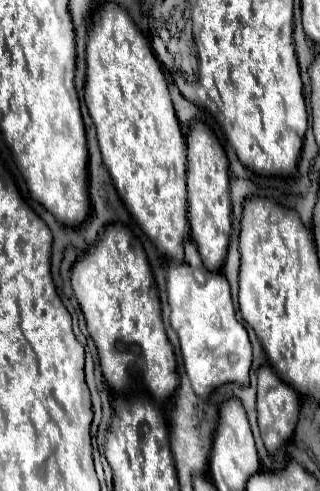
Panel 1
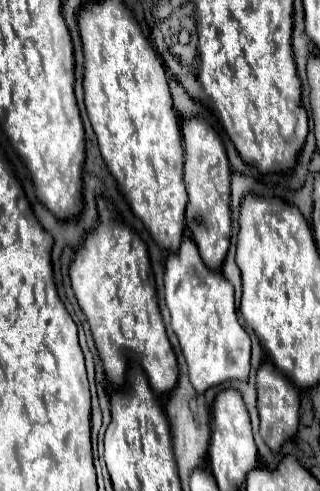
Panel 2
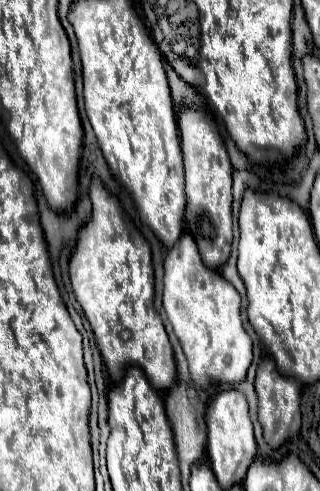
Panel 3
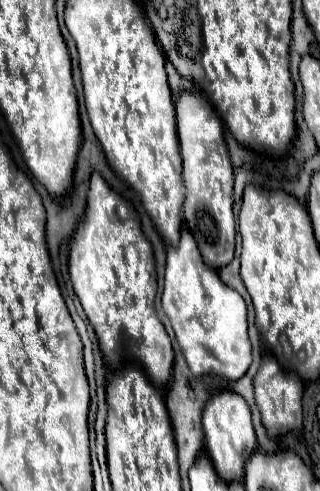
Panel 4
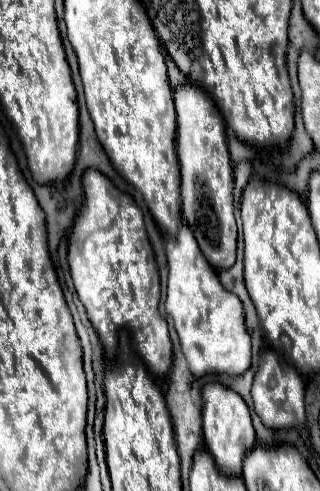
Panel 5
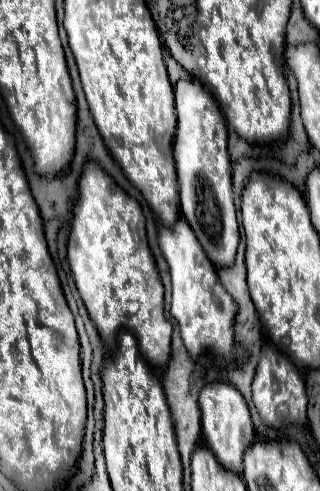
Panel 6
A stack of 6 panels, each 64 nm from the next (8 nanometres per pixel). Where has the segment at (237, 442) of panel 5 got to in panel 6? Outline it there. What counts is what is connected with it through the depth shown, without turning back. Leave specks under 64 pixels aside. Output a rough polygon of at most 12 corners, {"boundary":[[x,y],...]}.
{"boundary":[[230,382],[200,392],[202,434],[224,468],[242,474],[256,440]]}

